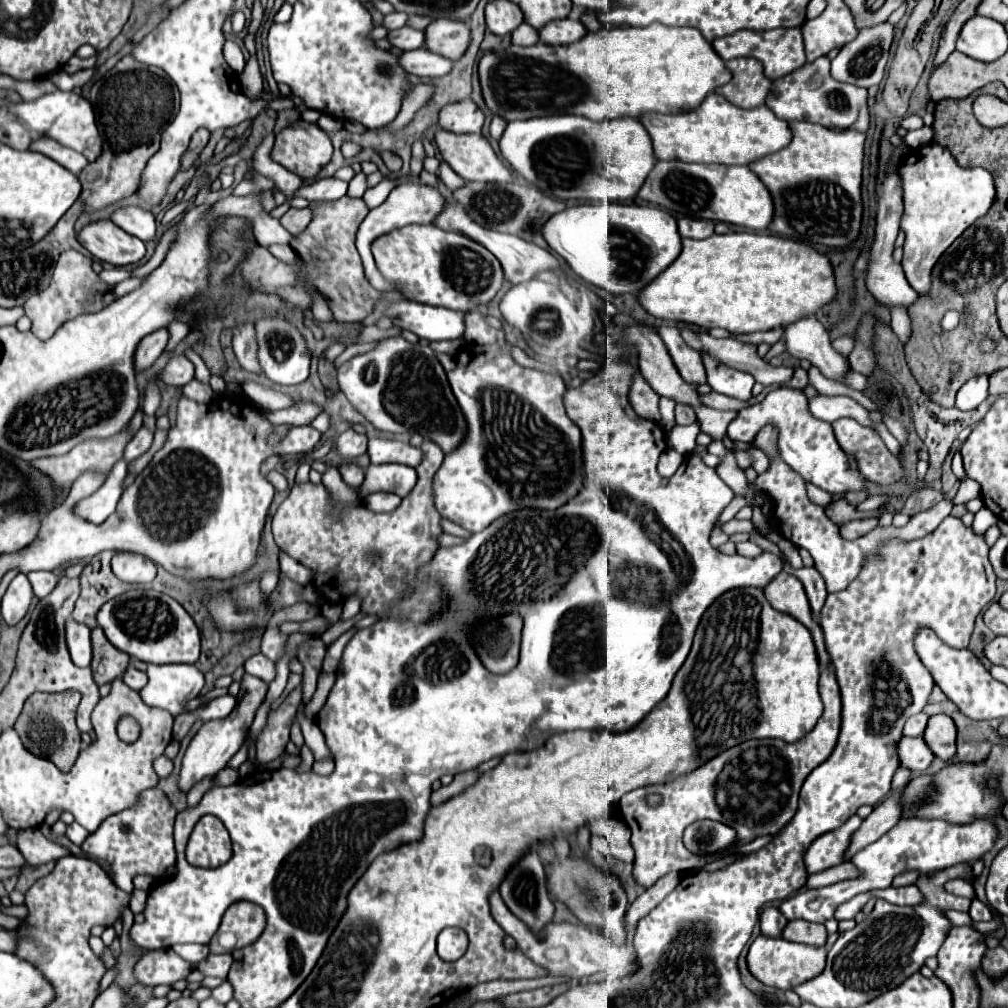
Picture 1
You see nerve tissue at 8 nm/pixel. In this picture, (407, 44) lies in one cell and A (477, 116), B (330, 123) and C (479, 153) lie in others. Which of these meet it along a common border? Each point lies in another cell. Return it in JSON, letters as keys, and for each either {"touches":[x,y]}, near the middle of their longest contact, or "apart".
{"A":"apart","B":"apart","C":"apart"}

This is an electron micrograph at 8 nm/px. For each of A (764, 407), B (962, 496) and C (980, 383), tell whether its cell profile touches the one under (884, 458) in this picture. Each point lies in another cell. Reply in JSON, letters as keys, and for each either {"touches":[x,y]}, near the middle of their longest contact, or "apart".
{"A":{"touches":[837,440]},"B":"apart","C":"apart"}

